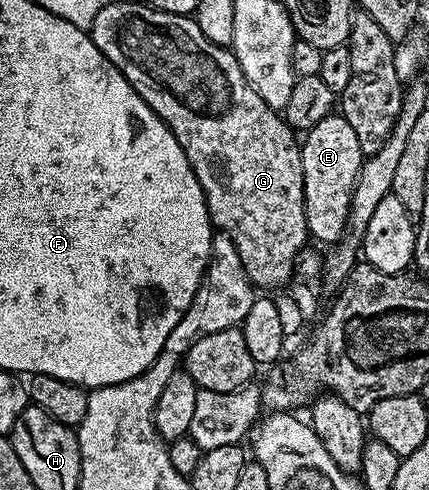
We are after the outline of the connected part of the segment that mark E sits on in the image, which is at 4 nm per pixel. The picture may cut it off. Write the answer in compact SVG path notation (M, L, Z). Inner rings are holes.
M340 112L319 120L315 128L304 131L301 147L303 168L303 200L310 239L336 244L345 234L351 208L351 192L361 171L363 155L359 140Z

